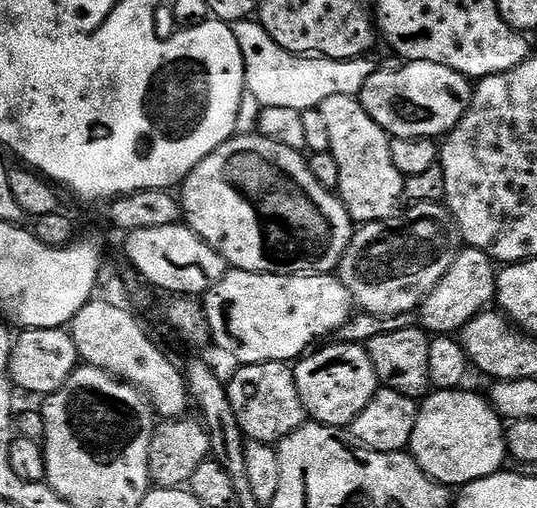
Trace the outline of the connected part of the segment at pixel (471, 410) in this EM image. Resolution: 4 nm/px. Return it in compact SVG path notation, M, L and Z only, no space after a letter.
M459 389L457 391L435 390L421 400L418 416L416 417L416 429L412 429L408 453L424 469L429 479L435 479L443 487L461 489L467 483L480 481L489 475L497 475L503 470L507 462L506 454L506 427L504 420L485 398L482 399L474 391Z

